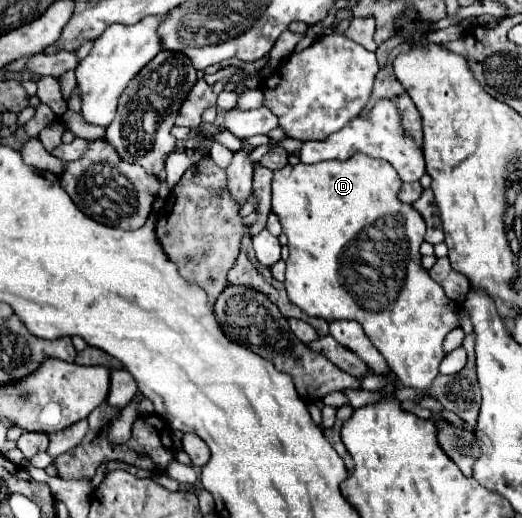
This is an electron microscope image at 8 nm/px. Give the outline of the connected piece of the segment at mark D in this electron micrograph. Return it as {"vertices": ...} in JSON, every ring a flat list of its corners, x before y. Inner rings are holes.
{"vertices":[[357,153,353,157,349,157,347,161,321,161,321,163,313,163,313,165,305,165,305,163,297,163,297,165,285,165,281,169,275,171,275,177,273,177,273,211,279,215,279,221,281,221,281,227,283,231,287,233,289,237,289,257,286,261,285,271,285,289,287,289,287,295,291,299,291,303,295,303,297,307,301,307,307,315,313,315,313,317,323,317,327,321,333,321,333,319,357,319,363,329,365,329,365,335,371,339,371,343,379,349,379,353,385,357,389,369,395,373,395,377,399,379,401,385,405,387,413,387,417,389,417,393,421,393,421,399,419,399,419,405,429,409,437,419,445,419,441,415,441,405,437,403,437,399,429,399,429,395,425,395,425,391,429,391,433,379,439,375,439,363,443,359,443,339,445,335,461,325,461,319,459,319,459,305,453,303,449,297,445,297,443,289,429,277,427,269,423,269,421,265,421,253,419,253,419,245,425,241,425,221,421,219,419,211,411,205,411,203,401,203,397,199,399,195,399,189,401,189,401,179,397,175,397,171,393,169,391,163,383,161,383,159,373,159,373,157,367,157,363,153]]}

